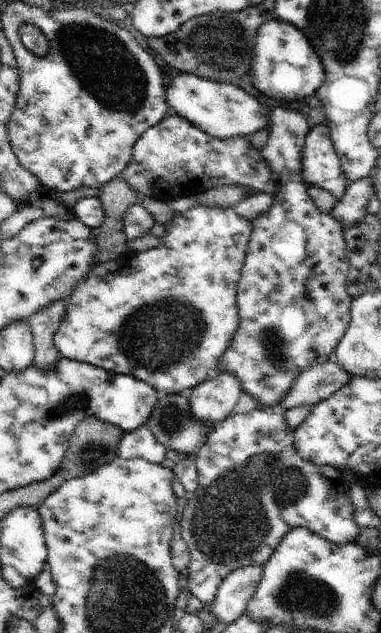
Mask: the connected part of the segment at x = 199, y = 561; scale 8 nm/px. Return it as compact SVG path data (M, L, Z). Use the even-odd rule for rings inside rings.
M254 409L246 414L230 415L222 424L208 434L199 450L194 453L195 465L198 469L199 487L189 496L185 509L183 510L181 535L189 550L189 563L186 568L188 572L188 582L186 588L192 595L196 596L200 602L206 606L212 604L215 599L220 583L230 574L230 571L247 567L253 564L262 565L270 558L270 555L276 550L279 542L286 536L287 532L298 527L304 527L322 536L330 542L340 544L356 540L359 535L359 526L355 519L355 506L349 497L350 483L345 479L343 472L336 467L322 466L304 460L297 451L295 445L295 430L288 423L282 412L276 412L272 409Z

